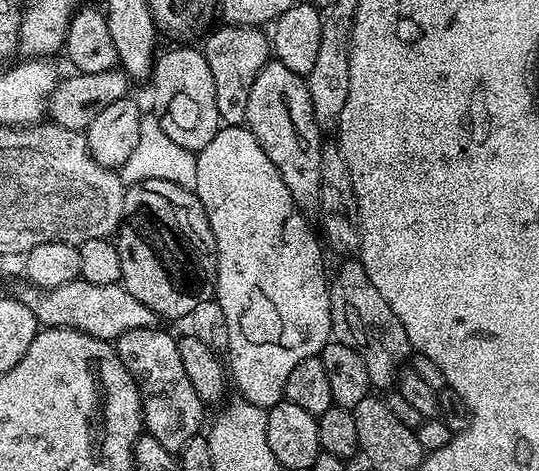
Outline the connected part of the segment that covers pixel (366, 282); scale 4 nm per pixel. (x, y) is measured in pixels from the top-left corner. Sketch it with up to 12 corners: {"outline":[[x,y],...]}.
{"outline":[[361,261],[328,279],[332,337],[392,387],[407,332]]}

